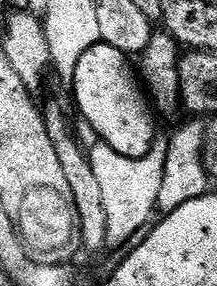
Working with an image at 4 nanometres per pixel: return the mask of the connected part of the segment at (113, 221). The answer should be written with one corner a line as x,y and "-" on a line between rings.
166,136
156,137
151,150
139,159
121,155
101,140
95,143
94,147
89,147
88,153
92,170
100,183
104,209
108,215
106,250
112,252
120,249
125,242
133,243
155,221
160,184
164,184
164,160
168,160
170,140

